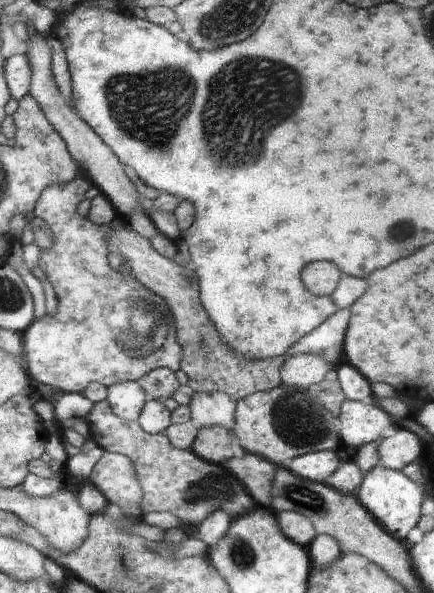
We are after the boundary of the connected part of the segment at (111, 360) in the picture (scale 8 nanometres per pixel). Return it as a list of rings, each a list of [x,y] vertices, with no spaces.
[[[85,175],[74,177],[61,185],[48,185],[33,210],[35,216],[47,222],[51,230],[52,244],[46,250],[41,250],[37,265],[56,292],[58,308],[56,314],[44,315],[22,332],[23,352],[30,376],[42,384],[56,386],[64,393],[83,393],[89,382],[109,387],[119,382],[138,381],[160,367],[170,367],[176,372],[183,357],[181,344],[176,338],[175,318],[167,302],[131,276],[130,264],[129,270],[122,269],[125,262],[122,253],[109,252],[112,226],[118,231],[119,222],[128,225],[121,217],[105,225],[94,224],[87,216],[80,216],[76,212],[90,188],[90,180]]]

